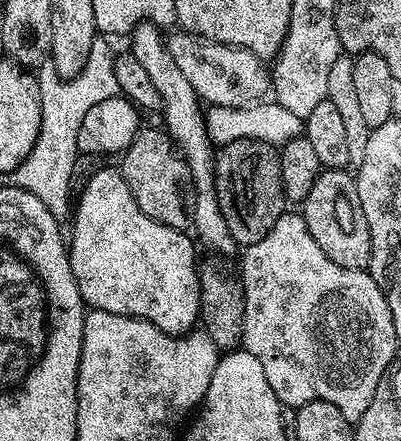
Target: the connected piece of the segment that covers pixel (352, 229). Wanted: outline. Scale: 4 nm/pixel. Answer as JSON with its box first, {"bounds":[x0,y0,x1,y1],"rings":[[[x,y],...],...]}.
{"bounds":[301,169,371,270],"rings":[[[323,169],[313,191],[301,203],[301,212],[309,235],[317,239],[317,247],[346,269],[366,270],[371,264],[371,236],[369,223],[365,223],[363,208],[357,195],[355,178],[347,169]]]}

